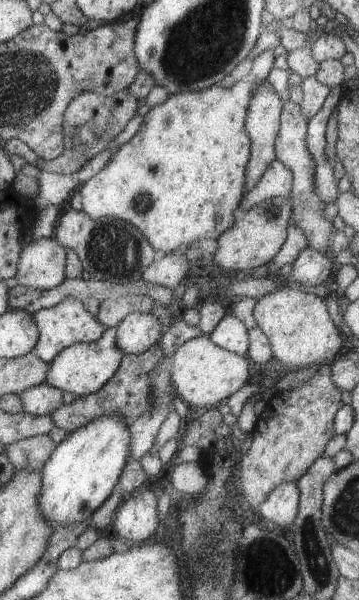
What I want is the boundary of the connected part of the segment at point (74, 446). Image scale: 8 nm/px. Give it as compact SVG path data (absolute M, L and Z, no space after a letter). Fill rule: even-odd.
M115 413L95 417L66 434L40 468L38 510L53 526L74 525L90 514L113 492L130 458L128 424Z

